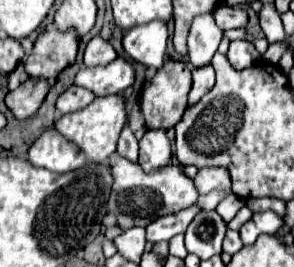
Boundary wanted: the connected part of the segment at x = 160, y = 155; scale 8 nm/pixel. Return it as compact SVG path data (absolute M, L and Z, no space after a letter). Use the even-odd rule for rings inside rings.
M148 129L144 137L140 139L140 159L138 163L142 165L144 171L152 173L164 165L168 165L172 159L170 151L170 141L166 137L164 129Z

